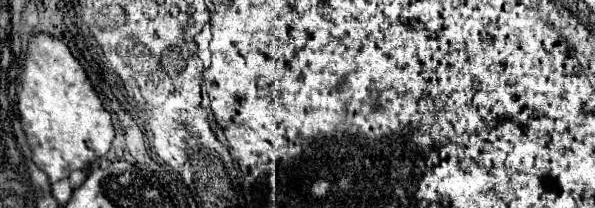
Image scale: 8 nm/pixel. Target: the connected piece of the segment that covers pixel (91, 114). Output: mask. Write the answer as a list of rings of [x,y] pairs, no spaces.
[[[46,33],[30,37],[18,109],[24,119],[32,155],[52,183],[68,177],[70,171],[84,169],[104,157],[114,139],[112,117],[104,111],[84,69],[62,41]]]

